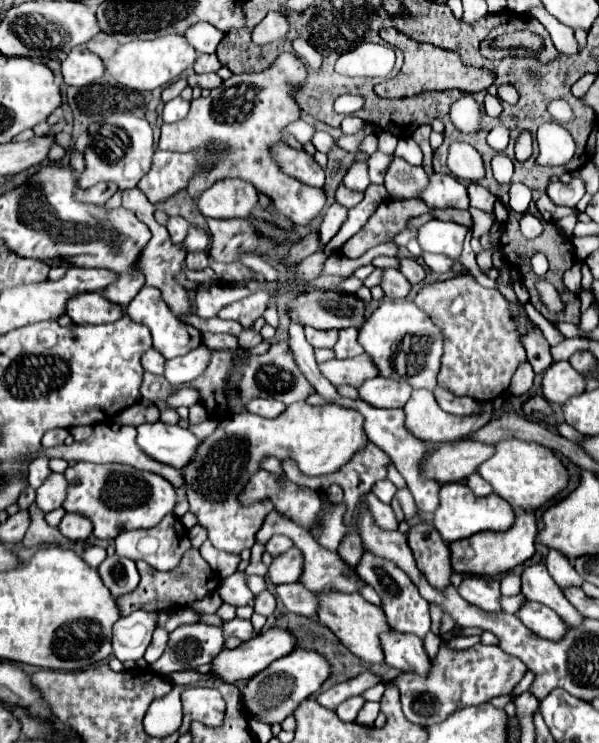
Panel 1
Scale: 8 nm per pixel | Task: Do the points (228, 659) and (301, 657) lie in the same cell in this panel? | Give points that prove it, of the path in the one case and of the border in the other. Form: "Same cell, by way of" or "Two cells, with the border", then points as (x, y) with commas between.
Two cells, with the border (249, 681), (256, 674), (262, 672), (262, 670), (269, 668), (274, 660), (283, 658), (286, 654), (293, 652), (295, 648)

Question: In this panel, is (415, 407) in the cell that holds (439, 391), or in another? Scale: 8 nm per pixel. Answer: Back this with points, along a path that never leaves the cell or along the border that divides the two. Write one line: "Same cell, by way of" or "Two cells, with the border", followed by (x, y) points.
Two cells, with the border (432, 391), (438, 406), (444, 412), (449, 412), (454, 416), (462, 417), (481, 412), (480, 404)

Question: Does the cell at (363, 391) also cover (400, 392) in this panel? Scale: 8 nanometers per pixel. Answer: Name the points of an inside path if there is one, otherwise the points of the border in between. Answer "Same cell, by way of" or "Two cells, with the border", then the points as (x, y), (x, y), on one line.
Same cell, by way of (381, 398)

